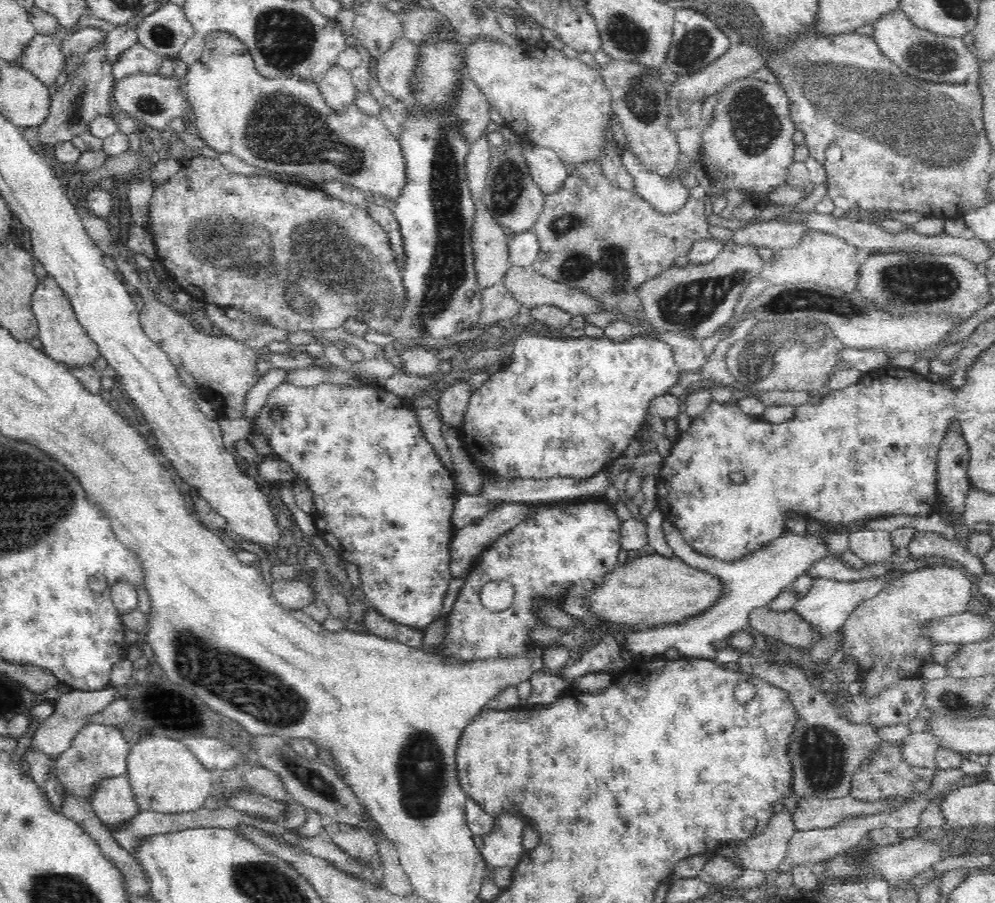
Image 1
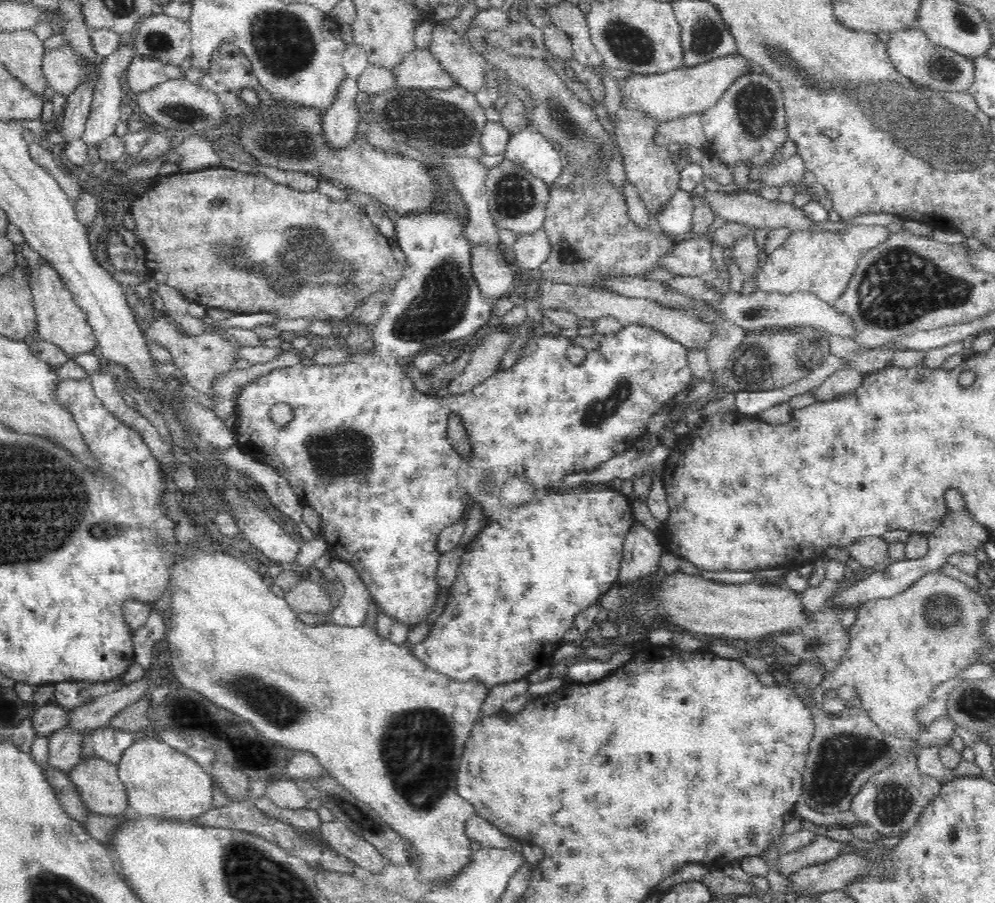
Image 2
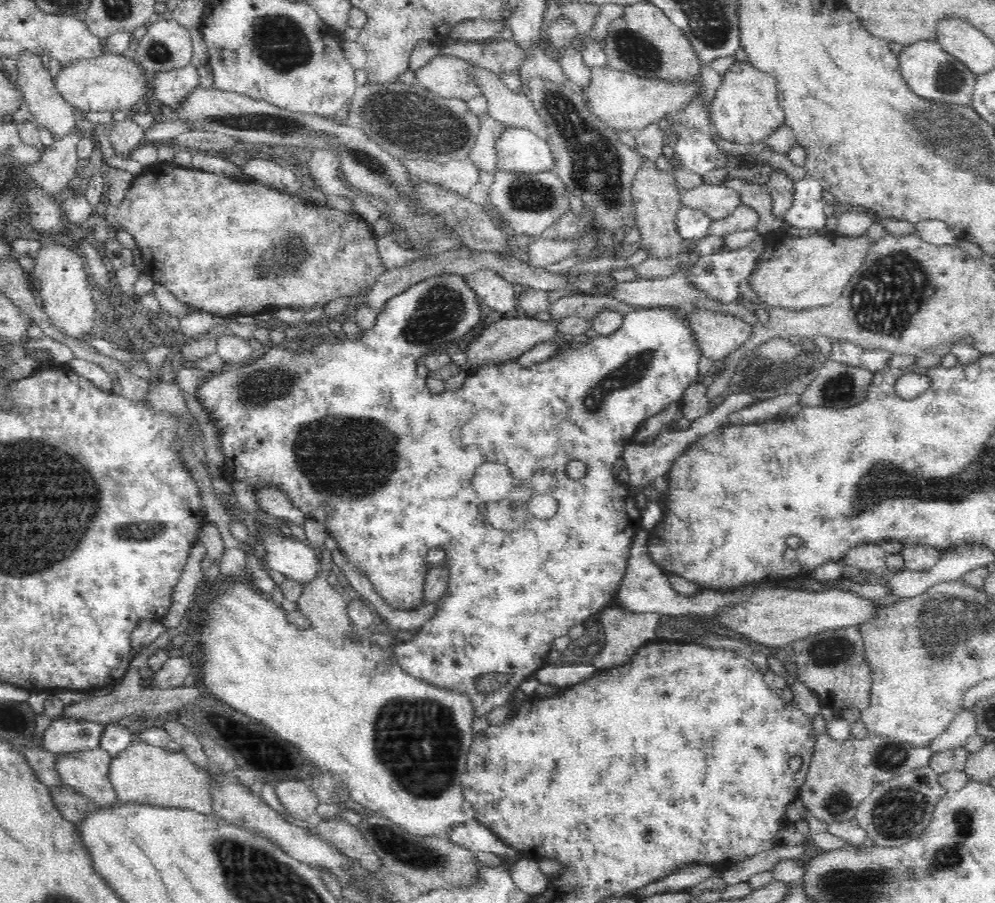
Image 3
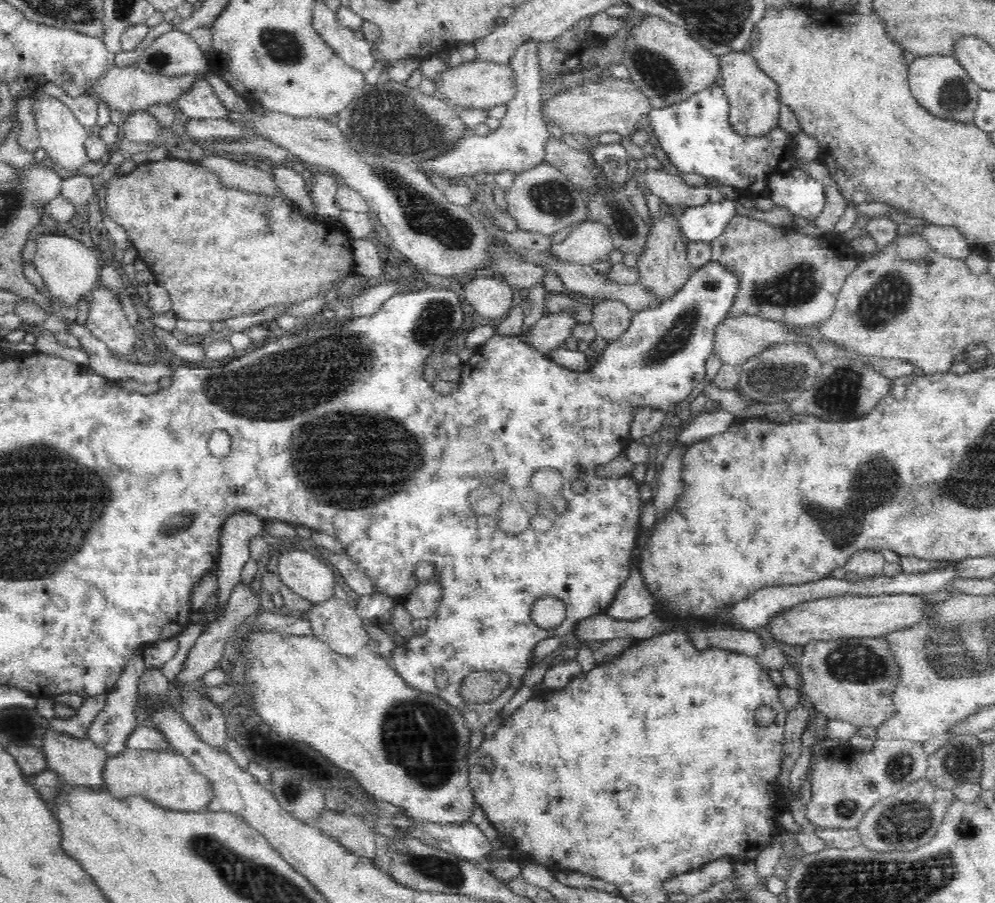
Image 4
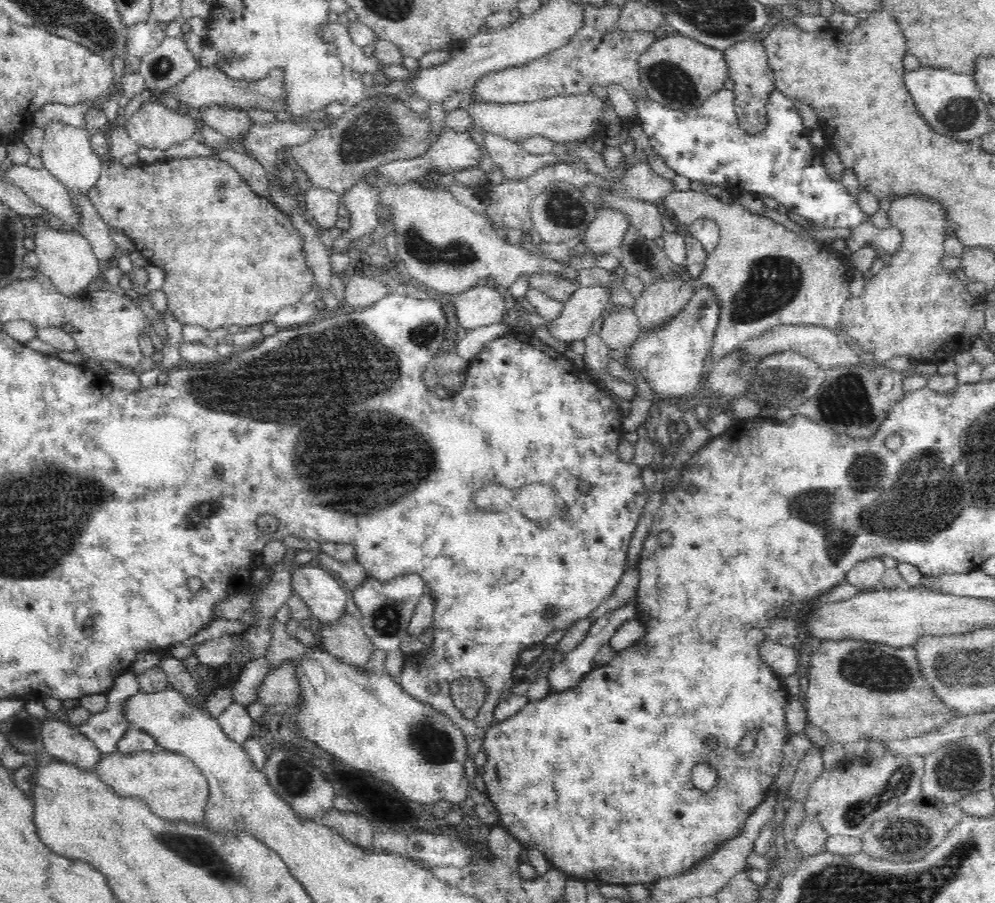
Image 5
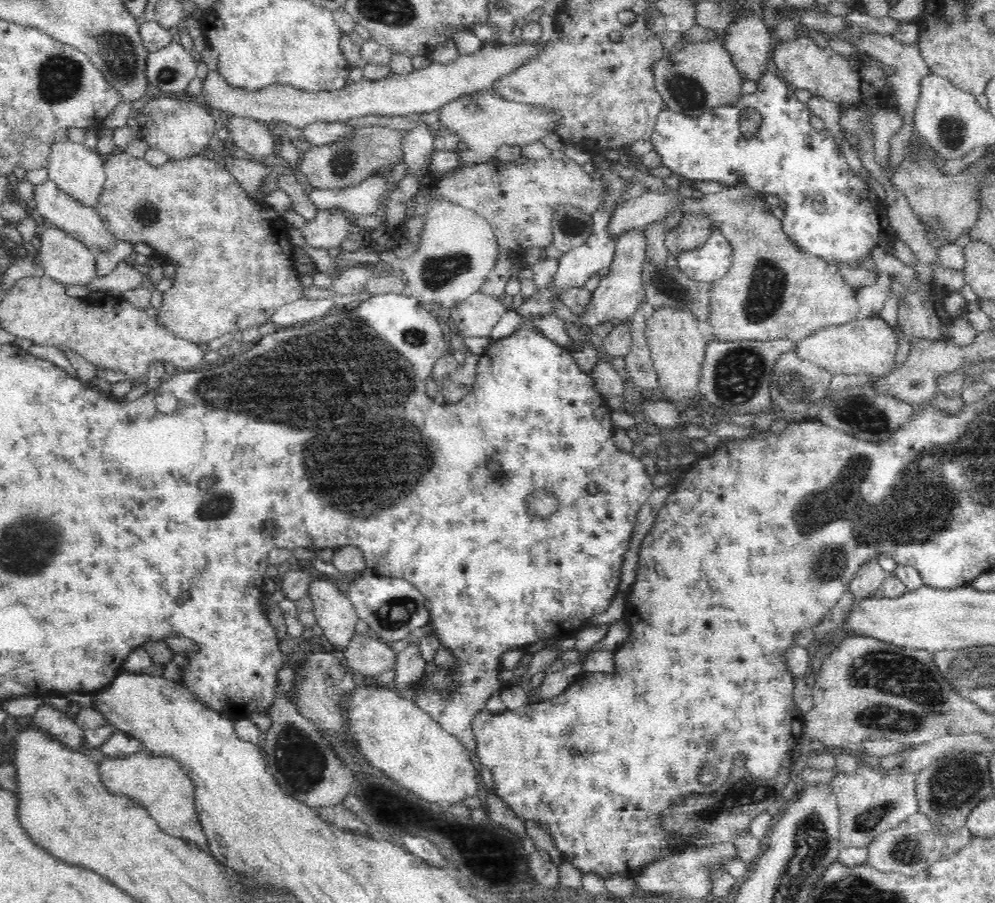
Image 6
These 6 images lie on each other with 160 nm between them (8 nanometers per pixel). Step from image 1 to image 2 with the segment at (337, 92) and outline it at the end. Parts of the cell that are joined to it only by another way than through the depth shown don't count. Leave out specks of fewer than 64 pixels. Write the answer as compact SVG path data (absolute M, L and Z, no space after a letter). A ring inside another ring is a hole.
M348 77L340 86L338 98L324 112L322 137L331 152L342 152L350 148L354 142L358 124L356 96L358 96L357 80L354 77Z

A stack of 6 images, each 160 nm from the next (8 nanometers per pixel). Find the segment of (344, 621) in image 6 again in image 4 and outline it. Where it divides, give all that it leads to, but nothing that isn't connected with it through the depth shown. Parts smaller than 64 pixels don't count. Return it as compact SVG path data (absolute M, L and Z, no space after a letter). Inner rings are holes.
M287 546L279 558L282 583L310 601L312 606L334 598L335 573L319 555L292 550Z

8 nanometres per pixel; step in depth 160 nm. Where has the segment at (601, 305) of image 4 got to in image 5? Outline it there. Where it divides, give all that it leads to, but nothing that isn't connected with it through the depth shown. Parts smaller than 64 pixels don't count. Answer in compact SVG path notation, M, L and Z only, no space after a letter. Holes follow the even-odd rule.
M616 307L606 314L599 335L611 350L628 351L641 334L639 318L633 308Z

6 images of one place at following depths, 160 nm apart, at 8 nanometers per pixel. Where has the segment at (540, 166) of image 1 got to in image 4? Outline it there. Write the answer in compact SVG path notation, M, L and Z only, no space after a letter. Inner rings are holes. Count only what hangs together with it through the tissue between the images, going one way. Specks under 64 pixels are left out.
M528 42L518 48L510 62L512 71L516 73L518 92L507 104L505 116L501 119L500 128L489 135L480 136L467 132L456 138L453 148L441 153L438 157L426 160L420 165L412 164L426 176L438 177L470 176L474 177L479 172L496 173L500 170L524 172L546 161L547 146L552 138L544 120L540 117L541 75L539 72L539 44Z

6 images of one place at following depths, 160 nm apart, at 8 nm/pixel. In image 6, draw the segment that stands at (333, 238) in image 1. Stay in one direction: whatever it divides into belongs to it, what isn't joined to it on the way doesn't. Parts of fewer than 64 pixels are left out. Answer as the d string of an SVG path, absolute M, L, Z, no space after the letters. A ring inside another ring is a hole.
M124 151L112 154L108 159L104 160L104 174L106 175L104 192L102 193L97 211L102 217L104 224L110 228L113 236L117 240L131 242L133 244L144 243L152 246L154 254L161 256L165 262L177 262L176 278L172 280L172 285L167 291L164 291L164 300L162 306L157 310L154 316L156 323L162 329L172 331L178 338L186 339L194 344L204 342L208 344L215 338L229 338L234 341L239 332L250 328L250 326L258 327L264 322L271 322L272 315L284 304L290 304L300 298L303 298L301 285L298 283L298 271L292 269L292 264L297 257L297 249L290 244L288 240L288 228L284 219L264 202L263 206L256 203L254 199L250 199L244 189L238 185L238 181L226 171L216 164L215 159L206 157L203 153L194 157L186 158L186 160L169 159L166 164L154 167L145 159L136 159L129 156Z

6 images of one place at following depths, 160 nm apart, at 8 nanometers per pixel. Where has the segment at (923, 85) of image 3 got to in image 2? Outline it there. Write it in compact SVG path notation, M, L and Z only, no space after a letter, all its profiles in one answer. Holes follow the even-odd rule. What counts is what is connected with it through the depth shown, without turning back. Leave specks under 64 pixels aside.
M907 28L891 34L888 55L896 69L920 88L935 92L969 92L975 80L975 61L934 45L921 29Z

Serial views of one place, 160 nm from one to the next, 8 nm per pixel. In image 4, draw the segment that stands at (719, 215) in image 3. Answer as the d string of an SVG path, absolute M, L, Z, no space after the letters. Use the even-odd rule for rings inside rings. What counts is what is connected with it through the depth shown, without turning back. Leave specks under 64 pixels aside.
M646 168L643 173L648 188L648 197L663 202L666 206L685 204L686 206L704 206L724 200L724 194L706 186L688 186L678 177L664 169Z

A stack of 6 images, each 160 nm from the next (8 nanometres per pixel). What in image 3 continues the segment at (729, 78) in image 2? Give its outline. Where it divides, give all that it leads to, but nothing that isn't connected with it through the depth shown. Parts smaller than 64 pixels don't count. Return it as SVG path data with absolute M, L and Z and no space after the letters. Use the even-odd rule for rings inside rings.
M598 67L591 69L590 84L586 89L582 89L580 94L583 94L588 111L592 111L608 127L617 132L626 130L636 133L639 129L664 119L670 110L680 110L684 104L695 98L700 86L700 83L681 86L662 80L647 80L610 67Z

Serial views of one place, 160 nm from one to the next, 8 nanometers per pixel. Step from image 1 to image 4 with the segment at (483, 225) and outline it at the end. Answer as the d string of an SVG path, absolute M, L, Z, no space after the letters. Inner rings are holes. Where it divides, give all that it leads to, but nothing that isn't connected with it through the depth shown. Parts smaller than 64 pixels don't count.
M474 277L459 291L461 298L483 318L505 318L514 300L513 287L501 277Z

